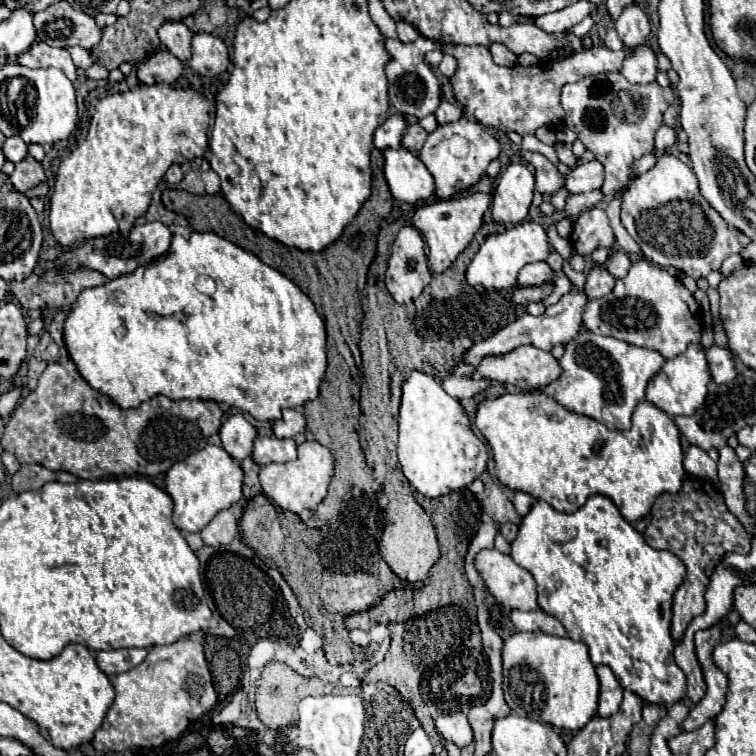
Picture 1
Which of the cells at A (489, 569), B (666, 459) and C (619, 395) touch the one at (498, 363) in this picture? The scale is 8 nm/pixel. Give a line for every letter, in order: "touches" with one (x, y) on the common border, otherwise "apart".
A: apart
B: touches (531, 390)
C: touches (559, 374)

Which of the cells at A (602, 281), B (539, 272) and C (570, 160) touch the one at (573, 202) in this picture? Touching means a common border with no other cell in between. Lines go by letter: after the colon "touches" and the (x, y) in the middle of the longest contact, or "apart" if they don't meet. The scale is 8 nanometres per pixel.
A: apart
B: apart
C: apart

